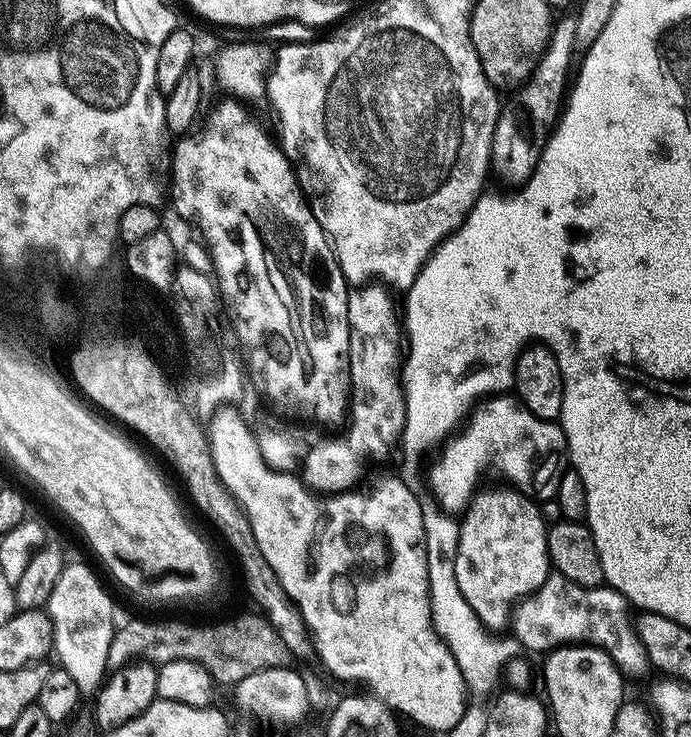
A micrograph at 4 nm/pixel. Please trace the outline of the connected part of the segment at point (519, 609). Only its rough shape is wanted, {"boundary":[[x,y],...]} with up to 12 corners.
{"boundary":[[549,574],[510,617],[521,649],[600,648],[650,672],[627,598]]}

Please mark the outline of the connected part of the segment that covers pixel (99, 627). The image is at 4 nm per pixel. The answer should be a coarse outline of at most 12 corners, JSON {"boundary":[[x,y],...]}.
{"boundary":[[68,562],[46,611],[54,656],[95,697],[118,627],[111,594]]}

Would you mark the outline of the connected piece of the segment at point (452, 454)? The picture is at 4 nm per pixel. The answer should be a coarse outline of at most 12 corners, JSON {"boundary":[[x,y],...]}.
{"boundary":[[515,395],[471,413],[439,453],[446,512],[464,512],[488,460],[519,491],[555,497],[567,431]]}

